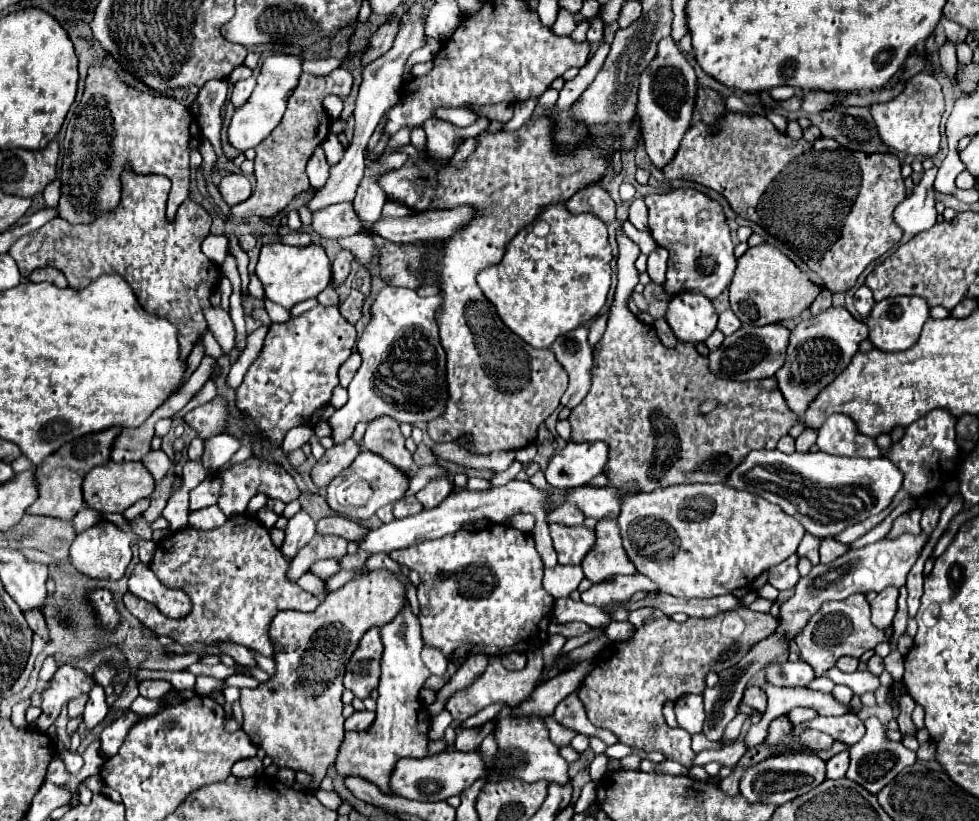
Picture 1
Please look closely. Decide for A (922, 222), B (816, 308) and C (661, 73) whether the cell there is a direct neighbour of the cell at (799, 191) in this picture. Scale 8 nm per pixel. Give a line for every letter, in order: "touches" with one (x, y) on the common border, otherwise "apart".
A: touches (893, 217)
B: touches (826, 289)
C: touches (679, 144)

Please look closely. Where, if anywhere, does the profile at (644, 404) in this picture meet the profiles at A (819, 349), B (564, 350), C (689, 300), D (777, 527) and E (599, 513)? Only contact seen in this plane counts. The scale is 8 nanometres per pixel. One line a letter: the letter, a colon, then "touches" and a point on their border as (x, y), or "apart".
A: touches (784, 398)
B: touches (590, 382)
C: touches (687, 342)
D: touches (680, 483)
E: touches (618, 485)

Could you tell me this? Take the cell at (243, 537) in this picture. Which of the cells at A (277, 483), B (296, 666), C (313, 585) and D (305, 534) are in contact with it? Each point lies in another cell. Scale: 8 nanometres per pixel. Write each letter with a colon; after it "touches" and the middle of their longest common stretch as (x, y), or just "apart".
A: touches (237, 514)
B: touches (277, 613)
C: touches (307, 591)
D: touches (284, 554)

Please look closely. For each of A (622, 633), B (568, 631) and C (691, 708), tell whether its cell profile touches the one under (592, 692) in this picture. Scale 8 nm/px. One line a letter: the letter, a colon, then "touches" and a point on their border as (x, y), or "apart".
A: touches (624, 640)
B: apart
C: touches (688, 693)

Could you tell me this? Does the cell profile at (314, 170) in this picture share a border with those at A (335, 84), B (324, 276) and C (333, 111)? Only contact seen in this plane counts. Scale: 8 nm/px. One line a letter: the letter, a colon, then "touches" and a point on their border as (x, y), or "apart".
A: touches (307, 163)
B: apart
C: apart

